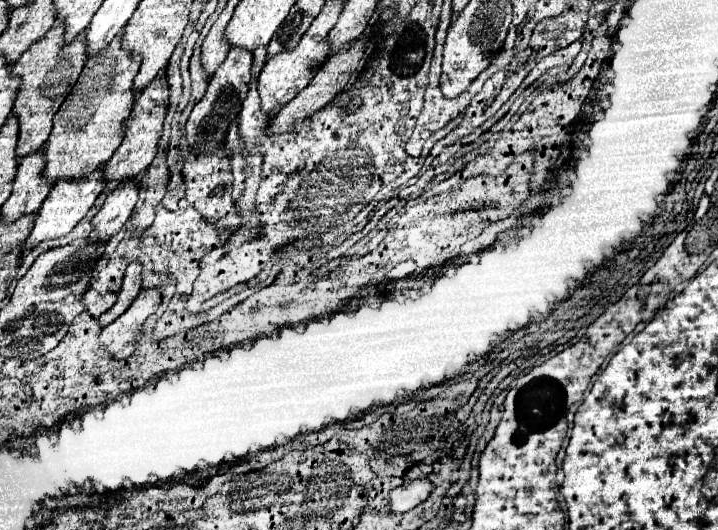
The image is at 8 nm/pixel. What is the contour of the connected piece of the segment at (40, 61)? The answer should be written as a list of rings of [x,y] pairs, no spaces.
[[[57,24],[37,44],[33,44],[11,68],[11,78],[17,78],[21,82],[11,112],[19,122],[19,136],[15,148],[17,160],[45,146],[47,136],[51,132],[51,118],[59,110],[67,94],[71,92],[73,84],[77,82],[77,76],[81,74],[83,54],[85,54],[83,46],[85,46],[83,32],[71,44],[63,44],[63,24]]]

